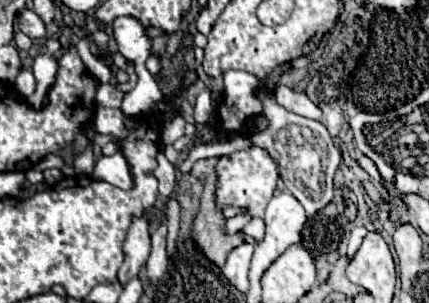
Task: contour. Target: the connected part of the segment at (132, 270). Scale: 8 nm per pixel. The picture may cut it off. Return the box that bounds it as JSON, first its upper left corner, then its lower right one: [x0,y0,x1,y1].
[118,218,150,286]

